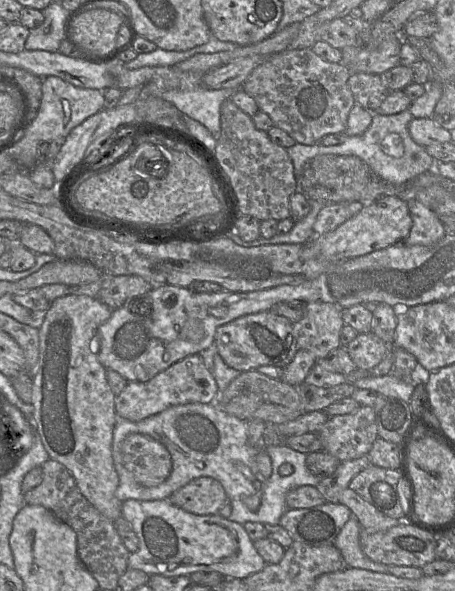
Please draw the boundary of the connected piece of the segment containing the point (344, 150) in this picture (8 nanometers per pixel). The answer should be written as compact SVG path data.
M407 109L403 112L394 114L394 115L381 115L377 112L373 112L373 117L372 117L372 122L371 125L369 126L369 128L361 135L354 135L354 136L347 136L346 140L339 144L339 145L332 145L332 146L324 146L322 144L319 143L315 143L313 145L305 145L305 144L300 144L300 143L295 143L293 146L287 148L287 153L290 157L290 159L292 160L293 163L293 167L294 167L294 171L296 174L296 178L297 178L297 190L298 190L298 178L301 176L304 165L306 164L307 161L309 161L310 159L318 156L318 155L349 155L349 156L356 156L358 158L360 158L361 160L363 160L366 164L368 164L370 166L370 168L377 174L379 175L381 178L383 178L386 181L389 181L391 183L395 183L395 184L401 184L404 183L424 172L427 172L428 170L433 170L434 166L435 166L435 160L426 152L425 148L419 144L417 144L410 136L409 134L409 124L410 122L413 120L413 116L412 113Z

